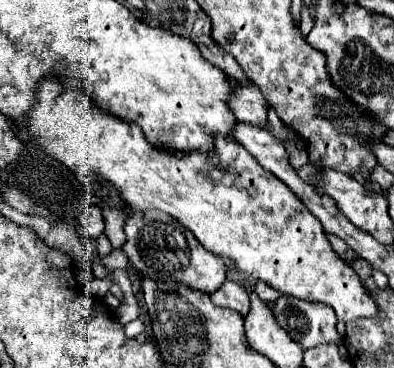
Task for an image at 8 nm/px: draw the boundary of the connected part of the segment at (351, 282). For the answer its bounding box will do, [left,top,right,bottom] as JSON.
[26,77,378,323]

